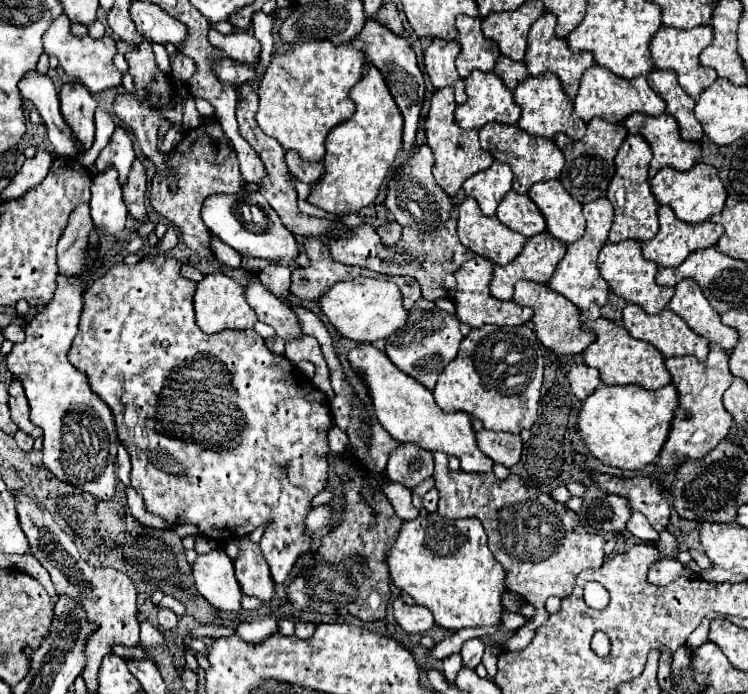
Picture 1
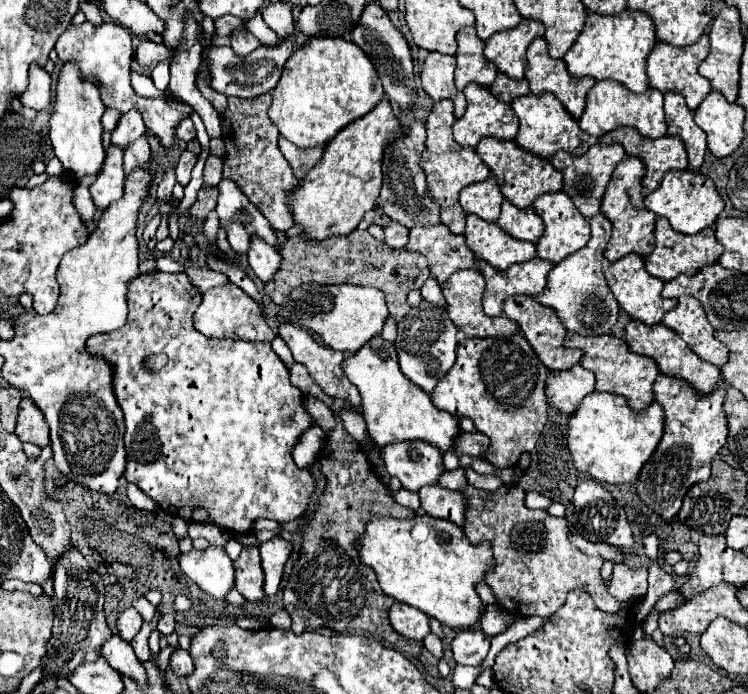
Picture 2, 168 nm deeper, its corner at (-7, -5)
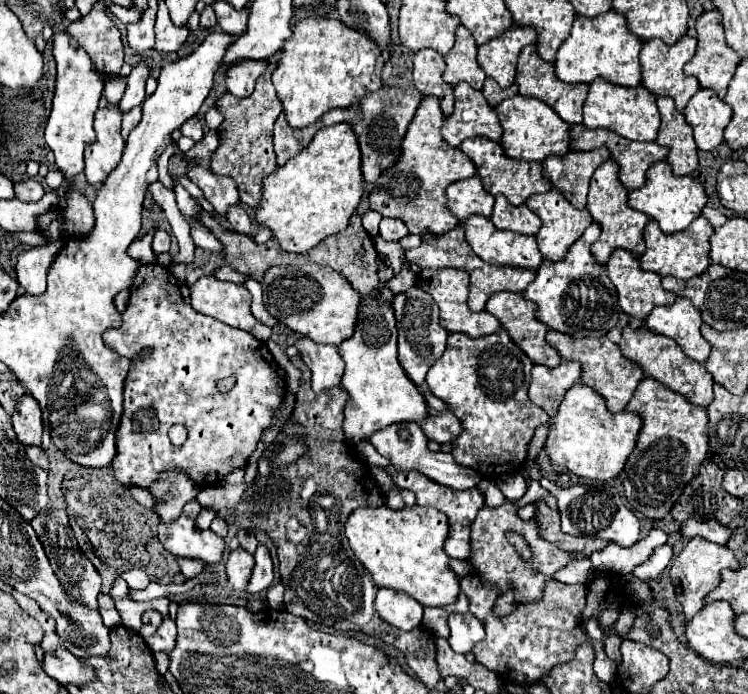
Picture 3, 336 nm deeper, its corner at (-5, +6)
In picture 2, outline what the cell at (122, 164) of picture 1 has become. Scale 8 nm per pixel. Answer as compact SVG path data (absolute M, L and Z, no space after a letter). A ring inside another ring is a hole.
M134 108L126 114L122 114L122 118L118 120L118 126L112 132L112 144L126 148L130 142L134 142L136 138L140 138L146 132L146 126L142 122L140 112L136 112Z

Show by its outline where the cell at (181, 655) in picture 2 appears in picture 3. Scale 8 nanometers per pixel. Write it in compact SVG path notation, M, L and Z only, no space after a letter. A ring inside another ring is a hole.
M164 619L162 625L158 627L156 635L146 639L146 643L150 645L152 651L164 651L170 653L176 647L176 623L172 619Z

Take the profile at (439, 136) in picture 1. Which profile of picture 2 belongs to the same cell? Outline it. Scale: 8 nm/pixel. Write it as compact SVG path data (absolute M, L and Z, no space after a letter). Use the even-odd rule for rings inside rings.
M440 100L434 104L428 120L426 120L426 150L422 152L420 158L420 166L426 174L426 190L428 196L440 204L440 222L444 226L448 226L448 230L452 234L464 234L464 222L466 222L466 214L462 212L460 204L458 204L458 194L462 188L482 182L490 176L490 170L486 168L486 164L482 164L480 156L476 154L474 148L464 148L458 146L452 138L452 124L454 124L454 104L450 100Z

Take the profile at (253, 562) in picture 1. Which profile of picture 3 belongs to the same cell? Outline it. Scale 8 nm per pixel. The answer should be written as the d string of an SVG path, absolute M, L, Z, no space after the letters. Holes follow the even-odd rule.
M238 547L236 551L230 553L228 561L226 561L226 573L228 573L228 581L234 589L244 591L250 583L252 577L252 569L254 569L254 555L248 553L246 549Z

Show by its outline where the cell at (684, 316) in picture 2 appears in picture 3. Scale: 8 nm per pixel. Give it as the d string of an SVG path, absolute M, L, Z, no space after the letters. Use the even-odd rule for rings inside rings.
M678 297L674 305L658 305L644 325L654 333L674 339L694 361L704 363L712 353L710 343L700 333L702 317L686 297Z

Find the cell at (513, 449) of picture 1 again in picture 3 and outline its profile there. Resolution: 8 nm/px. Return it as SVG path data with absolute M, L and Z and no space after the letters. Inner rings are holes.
M452 411L434 413L426 421L422 421L420 427L430 441L438 441L438 443L450 443L462 433L462 425Z

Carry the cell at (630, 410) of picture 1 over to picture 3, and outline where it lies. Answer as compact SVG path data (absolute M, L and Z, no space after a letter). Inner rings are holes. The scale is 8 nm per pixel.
M576 383L568 389L558 415L550 423L550 433L544 449L548 451L552 463L564 467L568 473L606 481L618 477L624 469L638 441L640 429L642 417L638 413L610 413L610 409L606 407L606 399L600 393L584 383Z

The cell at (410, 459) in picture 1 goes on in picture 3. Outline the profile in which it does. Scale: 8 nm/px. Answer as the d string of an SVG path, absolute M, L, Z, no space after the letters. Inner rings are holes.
M402 423L402 425L390 425L386 429L380 429L378 433L374 433L370 437L370 443L394 467L398 467L402 471L410 471L410 469L418 471L418 473L426 475L428 479L438 481L440 485L446 485L450 489L470 489L470 487L476 487L482 479L474 469L456 465L456 461L450 453L432 453L428 449L428 439L426 439L426 435L418 423Z

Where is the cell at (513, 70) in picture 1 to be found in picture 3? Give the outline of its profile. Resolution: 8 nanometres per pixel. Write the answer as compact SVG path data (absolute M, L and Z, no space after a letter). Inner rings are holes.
M488 77L488 79L484 81L482 93L484 93L486 101L490 101L490 105L496 107L498 101L502 101L502 99L506 99L506 97L510 97L510 95L516 95L516 93L518 93L518 85L512 83L510 87L500 87L492 77Z

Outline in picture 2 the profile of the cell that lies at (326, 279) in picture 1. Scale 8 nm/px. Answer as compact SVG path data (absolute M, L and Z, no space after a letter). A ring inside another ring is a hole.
M354 230L348 236L334 236L322 242L310 242L304 236L292 236L278 246L278 252L282 256L280 272L276 272L276 278L264 284L264 290L274 304L286 304L290 290L308 282L362 284L382 290L388 296L390 316L400 320L402 314L410 310L406 294L414 288L420 288L430 276L424 256L406 248L390 250L386 244L374 240L366 230Z

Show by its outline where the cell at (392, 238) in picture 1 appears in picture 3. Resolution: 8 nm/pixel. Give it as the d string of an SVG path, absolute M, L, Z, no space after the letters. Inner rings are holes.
M382 219L380 235L386 241L400 241L402 237L408 235L408 229L406 229L406 225L400 219Z

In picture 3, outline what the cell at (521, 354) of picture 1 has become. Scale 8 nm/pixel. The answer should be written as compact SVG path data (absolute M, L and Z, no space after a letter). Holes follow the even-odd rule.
M500 329L486 337L470 337L466 333L454 333L448 337L448 345L444 355L430 367L426 385L428 389L450 405L450 411L462 421L462 435L454 439L454 459L470 469L476 469L484 477L496 477L504 471L520 467L528 455L528 443L534 435L534 429L548 421L544 409L536 407L528 399L530 371L534 363L518 345L514 345L512 337L506 329Z

